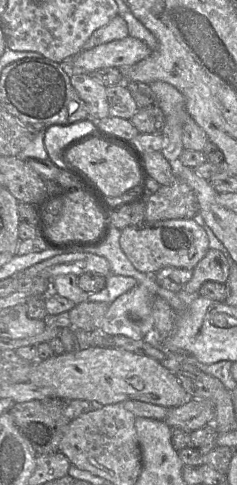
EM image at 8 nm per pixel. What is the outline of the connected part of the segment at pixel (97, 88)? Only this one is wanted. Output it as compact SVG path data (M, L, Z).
M71 72L70 80L79 97L88 107L87 119L96 121L110 116L106 87L103 84L85 72Z

